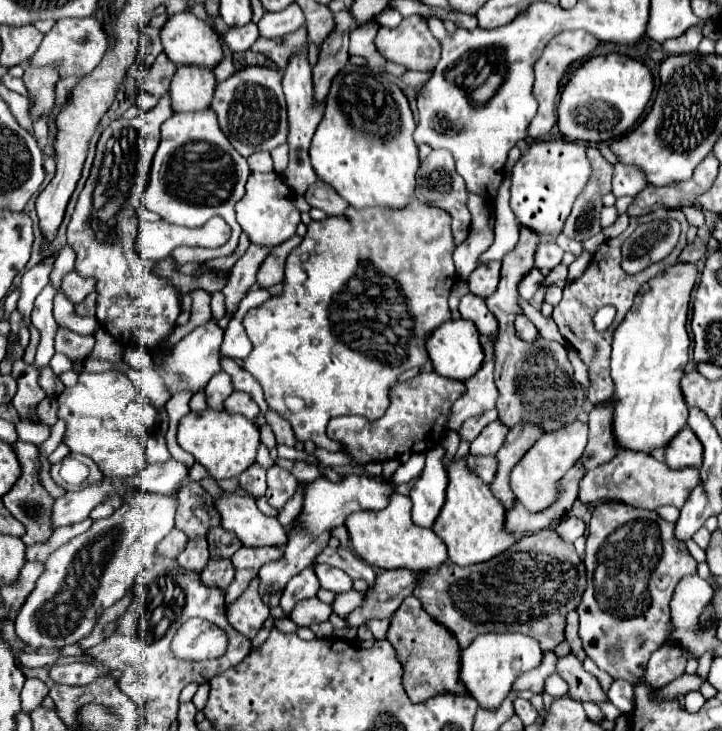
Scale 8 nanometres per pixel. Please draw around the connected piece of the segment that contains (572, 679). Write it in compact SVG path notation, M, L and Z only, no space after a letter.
M567 654L557 658L557 674L569 684L569 696L579 702L609 702L607 692L601 688L599 680L585 672L581 660L575 654Z

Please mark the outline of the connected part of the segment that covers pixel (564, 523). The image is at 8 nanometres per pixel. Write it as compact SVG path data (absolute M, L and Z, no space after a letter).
M567 516L567 518L563 518L563 520L555 526L555 532L557 532L563 540L575 542L579 536L583 536L583 532L585 532L585 522L579 520L579 518Z

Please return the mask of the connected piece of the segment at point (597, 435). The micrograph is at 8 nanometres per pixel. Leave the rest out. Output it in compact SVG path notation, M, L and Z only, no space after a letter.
M591 410L589 414L589 442L577 464L585 470L593 470L599 464L609 462L617 454L617 446L613 446L611 432L611 414L609 410Z

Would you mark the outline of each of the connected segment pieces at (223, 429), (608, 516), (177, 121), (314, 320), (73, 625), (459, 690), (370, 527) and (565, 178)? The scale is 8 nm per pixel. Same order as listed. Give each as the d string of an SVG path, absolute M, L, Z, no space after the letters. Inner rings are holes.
M207 408L199 414L189 412L185 418L181 418L179 430L177 430L177 442L185 452L193 454L195 460L215 480L227 480L227 478L237 478L241 472L253 466L257 448L259 448L259 430L253 422L237 414L215 412Z
M605 500L593 508L583 564L587 568L587 588L581 604L577 606L577 614L585 654L613 680L623 678L635 686L645 676L651 654L673 634L669 602L677 582L687 574L695 574L697 562L691 558L687 548L681 546L681 542L675 542L673 524L665 522L657 512Z
M211 108L199 112L175 112L161 126L161 144L155 152L151 180L145 190L143 206L157 212L163 220L183 226L201 226L211 216L221 216L231 226L229 240L216 249L179 247L171 253L178 265L189 262L207 262L235 252L241 236L241 226L235 220L235 202L245 194L245 182L249 176L247 160L229 144L219 130L217 118ZM201 144L201 146L189 146Z
M411 202L411 206L407 206L405 210L353 210L351 206L345 210L345 214L341 216L329 216L321 222L311 222L307 226L307 234L303 236L301 244L287 256L285 262L285 280L283 280L283 292L269 298L267 302L263 302L261 306L253 308L247 312L243 326L247 326L247 334L249 340L253 342L253 350L251 354L243 360L243 368L263 386L265 392L265 400L269 404L271 410L275 410L279 416L283 416L285 420L289 418L289 424L295 432L295 438L299 442L311 440L315 446L325 448L329 452L340 452L341 445L332 441L326 434L327 422L333 416L349 416L349 414L359 414L365 418L381 418L385 414L387 408L387 390L389 386L399 378L399 374L407 368L413 366L421 366L429 360L427 350L425 350L425 340L427 336L441 326L443 322L447 322L451 318L449 314L449 306L447 306L447 298L449 298L449 290L453 288L453 280L455 276L455 266L453 266L453 250L455 250L455 242L453 242L453 234L451 234L451 218L449 214L445 214L445 210L441 208L433 208L433 206L425 206L421 202ZM287 394L295 394L299 398L305 400L305 408L301 412L289 412L285 406L285 396Z
M129 494L125 498L125 506L121 506L113 516L95 520L93 526L57 548L45 562L45 572L37 580L33 592L27 596L25 604L21 606L17 620L15 620L15 630L17 636L31 648L39 650L41 646L47 650L61 650L67 644L77 644L79 640L87 638L101 612L113 606L117 600L125 596L125 592L135 584L137 574L147 566L147 562L153 560L153 554L157 550L157 544L163 540L173 530L173 518L175 518L175 508L177 502L169 496L161 494Z
M415 596L405 598L405 602L393 614L387 640L395 648L403 666L403 686L411 702L425 702L435 694L469 696L469 690L461 682L461 650L457 638L431 618Z
M391 494L385 510L359 510L345 520L351 546L355 554L369 566L383 570L411 568L433 570L447 560L447 548L443 540L431 528L419 528L411 522L411 500L403 494Z
M571 140L533 142L527 154L521 154L511 172L511 210L515 212L517 222L537 234L549 236L549 240L555 240L573 208L575 198L585 190L591 172L585 144Z

